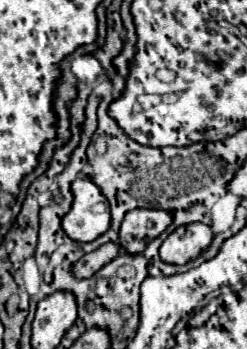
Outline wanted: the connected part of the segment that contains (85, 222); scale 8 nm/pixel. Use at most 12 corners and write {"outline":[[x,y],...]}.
{"outline":[[90,177],[72,183],[62,229],[94,241],[110,229],[110,205]]}

